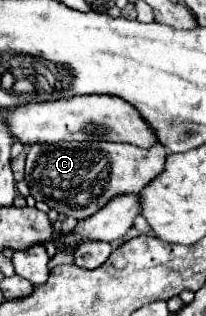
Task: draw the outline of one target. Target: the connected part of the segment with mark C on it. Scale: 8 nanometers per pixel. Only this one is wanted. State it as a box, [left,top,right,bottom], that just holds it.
[25,142,167,220]

